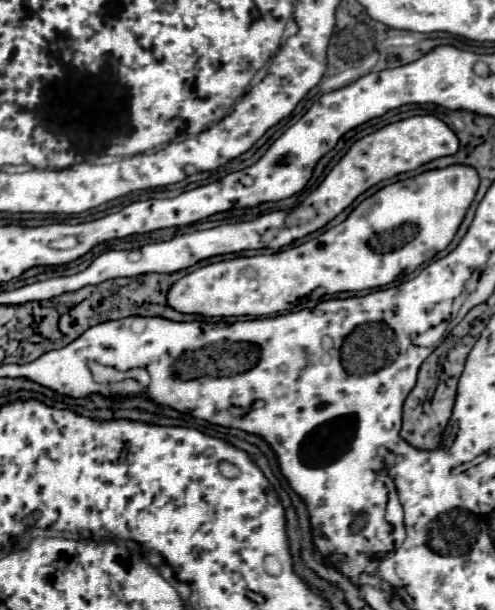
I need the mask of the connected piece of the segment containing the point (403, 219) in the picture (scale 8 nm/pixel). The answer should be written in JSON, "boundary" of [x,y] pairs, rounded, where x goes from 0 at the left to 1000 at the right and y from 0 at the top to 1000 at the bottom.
{"boundary":[[[903,272],[786,302],[737,325],[689,367],[608,403],[543,420],[467,423],[398,439],[341,475],[341,502],[410,518],[543,518],[620,489],[794,466],[899,410],[956,331],[968,289],[952,272]]]}

